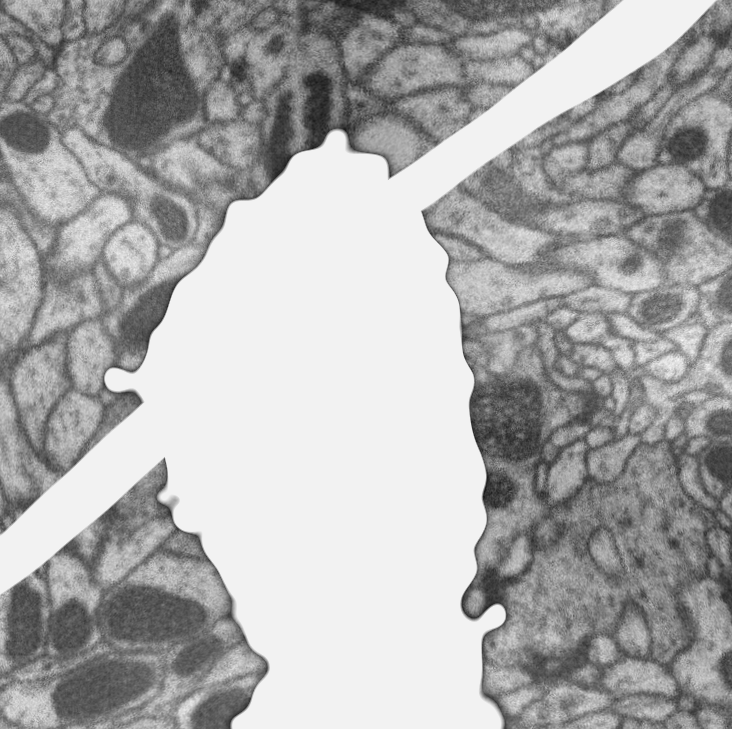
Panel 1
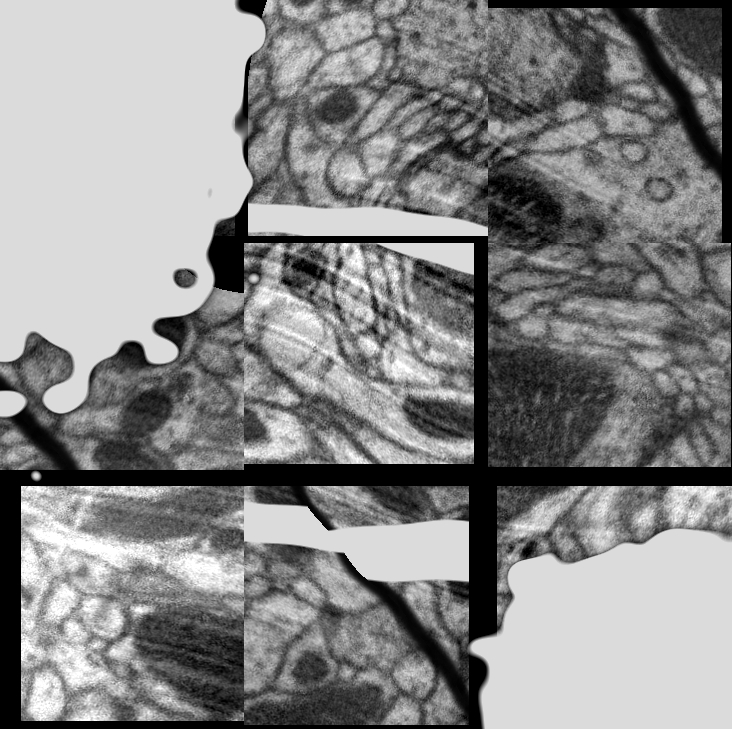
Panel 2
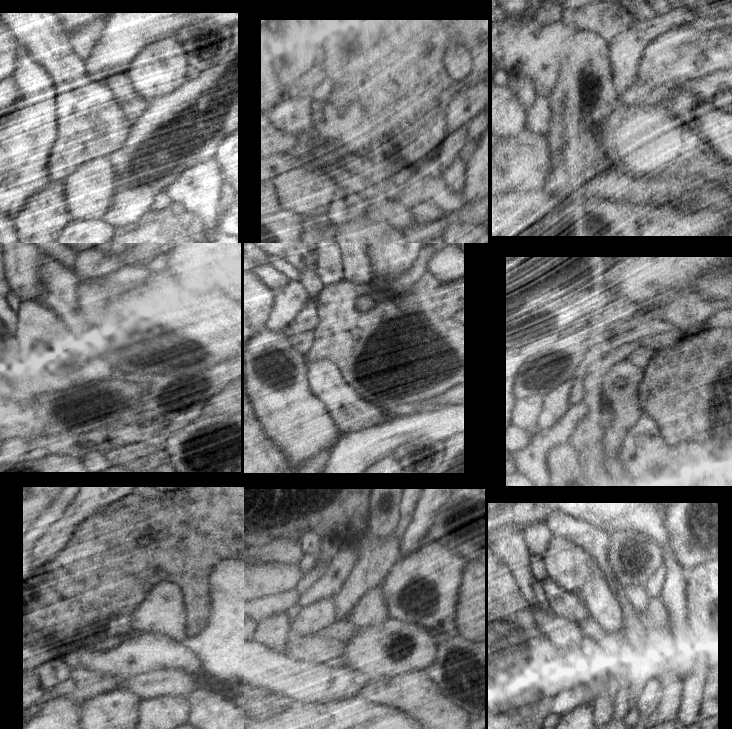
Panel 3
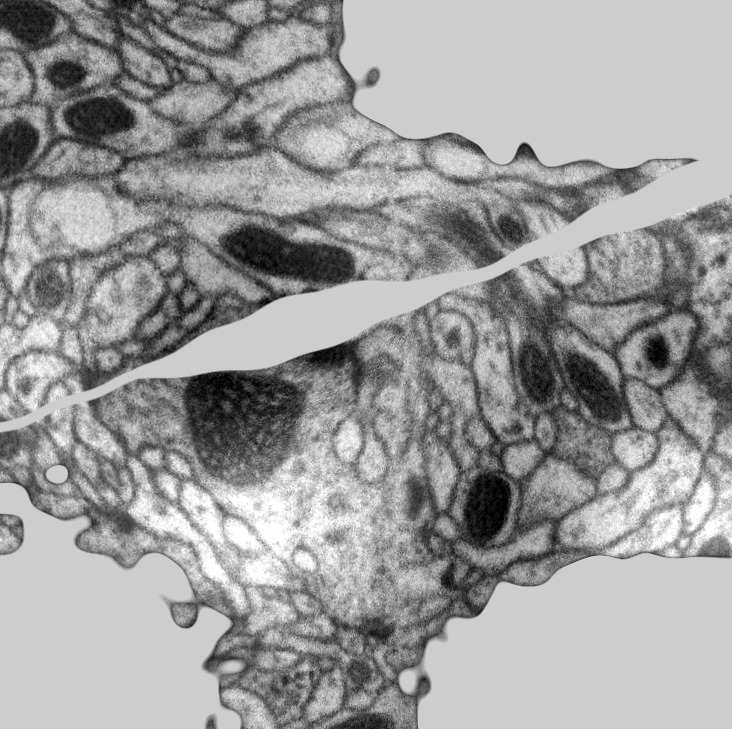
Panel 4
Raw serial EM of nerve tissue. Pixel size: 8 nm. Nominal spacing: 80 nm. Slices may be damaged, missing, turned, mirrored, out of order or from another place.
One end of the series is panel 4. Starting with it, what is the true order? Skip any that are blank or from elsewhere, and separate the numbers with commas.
4, 2, 3, 1

